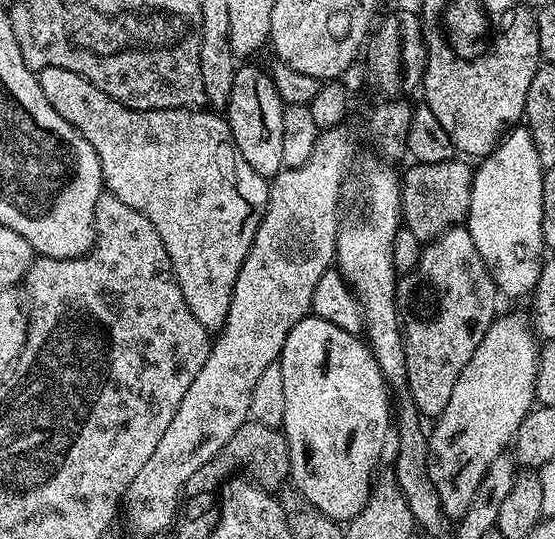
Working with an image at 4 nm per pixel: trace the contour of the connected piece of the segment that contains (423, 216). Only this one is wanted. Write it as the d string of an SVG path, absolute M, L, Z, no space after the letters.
M454 156L448 162L418 162L410 165L410 170L406 174L400 175L401 183L401 220L404 229L422 242L432 242L447 230L460 227L468 219L469 205L471 204L471 188L473 187L474 167L468 161Z

